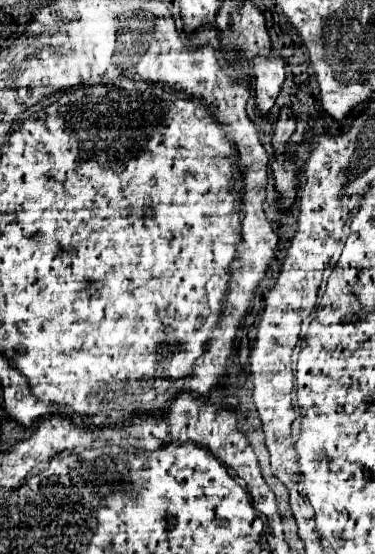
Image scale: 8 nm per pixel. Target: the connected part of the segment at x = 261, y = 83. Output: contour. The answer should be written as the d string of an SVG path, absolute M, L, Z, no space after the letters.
M258 57L252 61L254 95L258 115L268 115L284 83L284 61L274 57Z

